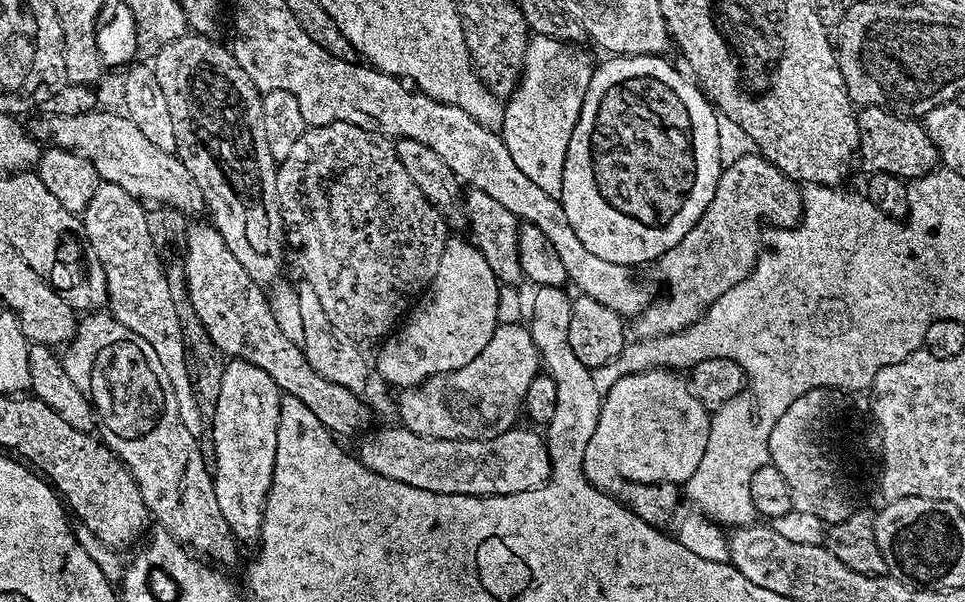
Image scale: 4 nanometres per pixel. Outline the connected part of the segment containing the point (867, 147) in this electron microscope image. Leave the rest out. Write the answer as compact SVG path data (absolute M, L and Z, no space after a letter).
M860 108L856 112L856 125L860 131L858 160L872 172L885 172L911 182L917 176L925 176L937 167L936 147L925 131L923 123L912 118L895 116L884 108Z

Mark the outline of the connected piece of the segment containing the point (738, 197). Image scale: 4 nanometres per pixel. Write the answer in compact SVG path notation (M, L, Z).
M759 154L742 157L725 167L716 183L714 198L710 198L710 206L706 206L702 218L694 222L678 246L670 246L670 250L655 261L654 268L660 271L660 280L664 283L664 301L649 304L635 317L636 336L655 340L657 336L681 332L726 290L747 278L760 251L762 225L790 228L799 221L802 204L798 192L791 187L795 188Z

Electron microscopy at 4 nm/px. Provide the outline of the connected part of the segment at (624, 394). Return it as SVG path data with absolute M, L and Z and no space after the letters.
M655 368L626 378L618 378L602 397L598 426L586 446L582 469L588 482L604 490L615 480L629 484L687 485L702 454L710 414L694 398L683 375L666 368Z

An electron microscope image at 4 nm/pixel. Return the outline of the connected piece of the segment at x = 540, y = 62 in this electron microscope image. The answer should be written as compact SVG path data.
M529 35L524 45L524 66L510 99L504 104L502 139L518 170L546 194L562 194L568 143L574 134L586 90L594 71L592 56L583 47L554 38Z

